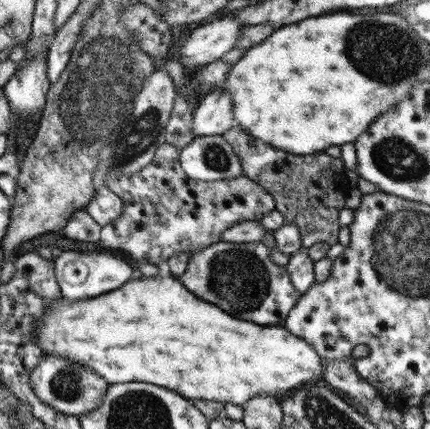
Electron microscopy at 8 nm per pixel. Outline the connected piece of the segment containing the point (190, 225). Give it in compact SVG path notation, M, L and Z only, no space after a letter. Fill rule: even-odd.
M166 141L156 148L152 159L141 171L118 178L110 177L108 174L105 186L121 199L122 209L120 215L110 223L110 227L106 226L106 230L100 232L98 244L103 249L126 253L136 262L147 261L155 266L177 251L186 251L188 255L202 251L205 247L220 242L221 233L225 229L240 222L257 221L264 214L274 210L275 206L273 197L246 176L208 182L186 177L179 165L179 149Z

